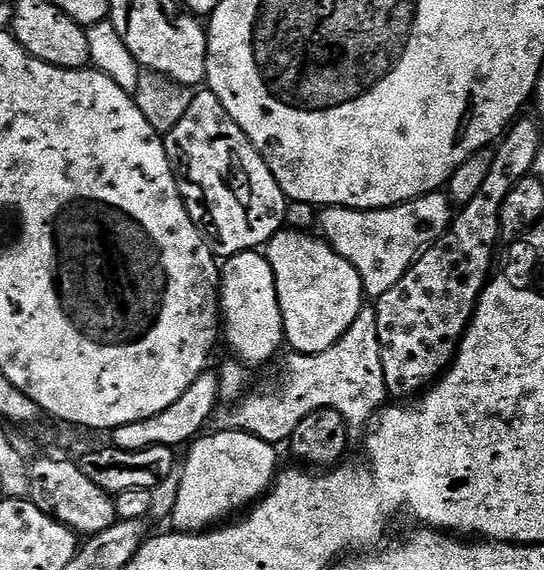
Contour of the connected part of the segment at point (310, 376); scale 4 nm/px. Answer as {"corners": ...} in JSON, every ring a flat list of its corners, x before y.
{"corners":[[364,304,360,313,354,319,348,330,328,350,319,354,303,354,292,352,291,358,284,367,284,377,279,385,272,389,259,389,248,391,238,401,228,404,227,409,218,414,219,429,232,429,249,435,257,435,257,439,275,443,279,437,279,420,282,417,298,419,309,415,321,408,332,408,340,412,352,430,359,429,362,425,370,426,374,422,380,409,388,404,389,394,385,383,385,371,381,363,381,343,377,339,377,315,374,304]]}

